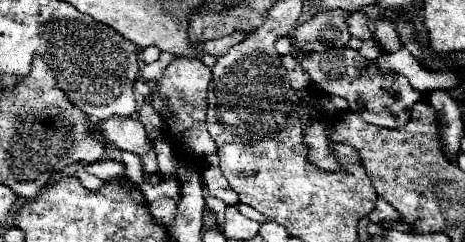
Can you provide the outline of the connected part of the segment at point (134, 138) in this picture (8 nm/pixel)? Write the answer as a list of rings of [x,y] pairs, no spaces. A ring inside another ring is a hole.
[[[109,117],[109,121],[95,123],[95,135],[103,139],[105,145],[113,145],[121,151],[133,151],[143,157],[145,173],[157,173],[157,159],[153,147],[147,139],[145,127],[133,117]]]

